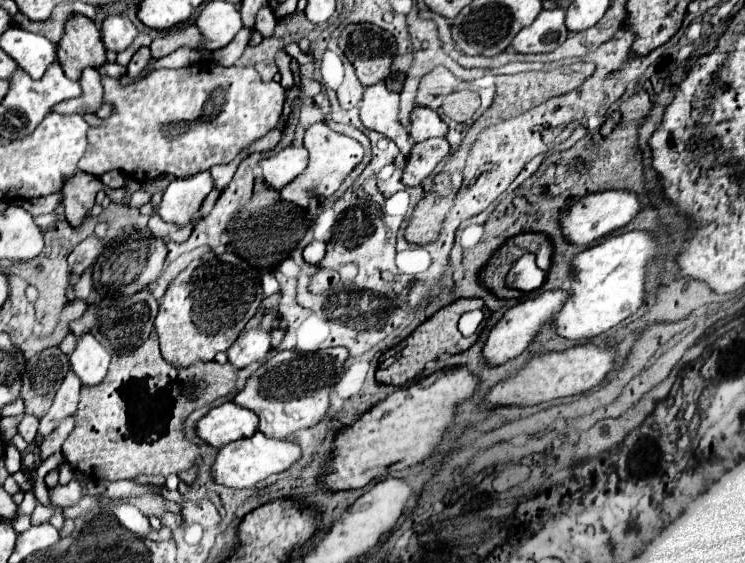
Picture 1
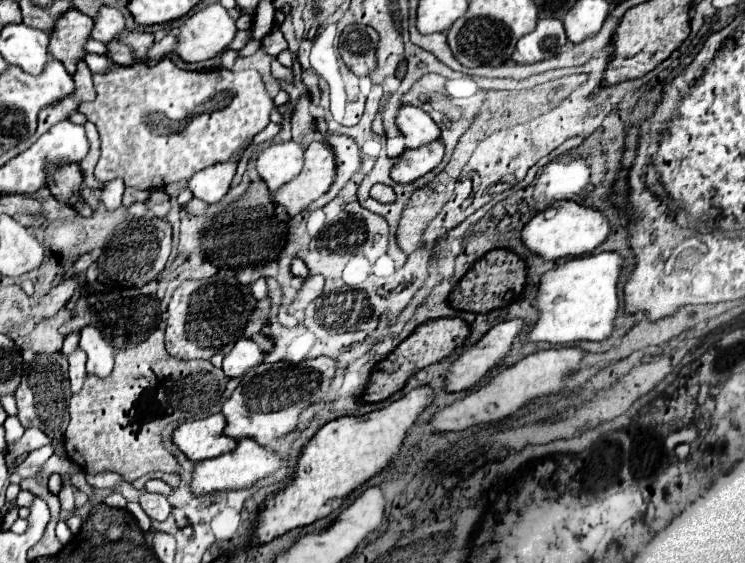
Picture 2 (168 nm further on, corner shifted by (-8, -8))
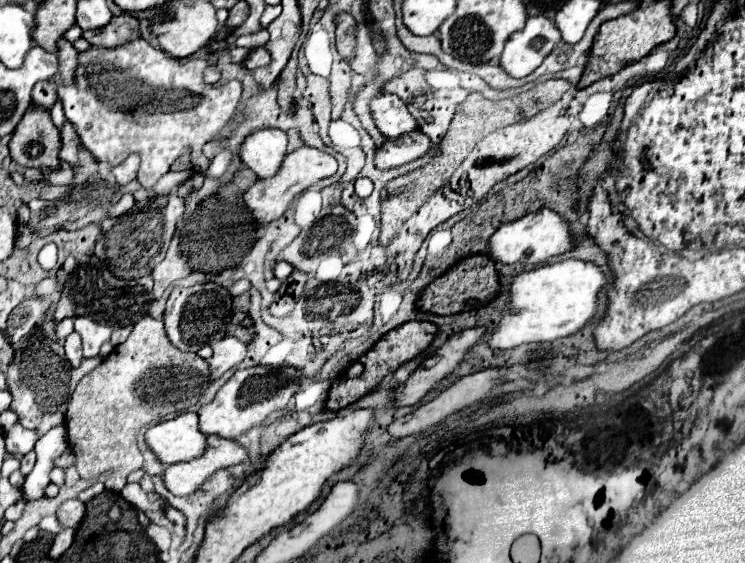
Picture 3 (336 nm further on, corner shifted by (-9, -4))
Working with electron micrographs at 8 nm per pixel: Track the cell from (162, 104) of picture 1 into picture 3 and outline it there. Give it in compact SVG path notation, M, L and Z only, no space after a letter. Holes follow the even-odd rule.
M142 38L112 50L90 48L80 52L78 60L76 84L60 86L58 98L66 118L76 126L84 148L96 162L114 168L130 154L138 154L138 182L144 188L154 186L184 152L190 152L192 168L204 172L202 146L218 138L236 116L242 96L240 80L208 84L204 80L204 70L212 66L210 62L192 58L186 64L178 64ZM94 84L102 88L94 88ZM122 84L124 88L118 88L114 94L110 92L110 86Z

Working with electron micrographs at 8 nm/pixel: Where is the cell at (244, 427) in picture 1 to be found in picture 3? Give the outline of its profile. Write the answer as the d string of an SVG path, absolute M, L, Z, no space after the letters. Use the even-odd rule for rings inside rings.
M194 412L156 424L146 432L146 442L164 464L188 462L204 454L206 448L206 436L200 432Z

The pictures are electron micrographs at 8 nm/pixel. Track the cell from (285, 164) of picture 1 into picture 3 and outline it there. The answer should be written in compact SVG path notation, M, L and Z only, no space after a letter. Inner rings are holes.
M264 128L252 132L242 144L240 158L260 178L272 178L280 170L284 156L288 154L288 136L276 128Z

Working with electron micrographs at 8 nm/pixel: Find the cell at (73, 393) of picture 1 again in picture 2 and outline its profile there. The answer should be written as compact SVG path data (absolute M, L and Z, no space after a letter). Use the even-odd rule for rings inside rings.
M81 348L73 350L69 356L69 380L71 380L71 392L79 392L85 380L85 352Z

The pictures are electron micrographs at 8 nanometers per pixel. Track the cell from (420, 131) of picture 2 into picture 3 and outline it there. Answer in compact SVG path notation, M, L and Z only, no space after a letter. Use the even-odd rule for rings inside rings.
M380 94L372 100L372 116L378 130L388 136L404 136L404 132L418 130L416 118L408 112L406 104L394 94Z

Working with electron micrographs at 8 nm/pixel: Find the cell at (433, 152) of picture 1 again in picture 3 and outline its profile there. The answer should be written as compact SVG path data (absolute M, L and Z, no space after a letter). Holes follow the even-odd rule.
M416 130L410 134L404 134L396 140L386 140L378 150L376 150L376 168L380 170L390 170L398 168L404 164L410 164L424 154L428 154L434 148L434 144L424 136L424 132Z

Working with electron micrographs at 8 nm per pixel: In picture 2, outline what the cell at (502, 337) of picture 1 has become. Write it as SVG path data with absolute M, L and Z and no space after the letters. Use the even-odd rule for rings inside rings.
M521 320L495 324L475 346L451 362L449 370L445 372L445 390L461 392L475 386L511 350L511 342L521 328Z

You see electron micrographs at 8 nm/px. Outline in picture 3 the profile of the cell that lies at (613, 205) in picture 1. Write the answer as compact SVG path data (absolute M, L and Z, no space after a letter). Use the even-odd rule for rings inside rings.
M540 208L514 222L500 226L494 232L494 236L490 238L490 256L496 262L504 262L504 264L516 264L516 262L542 264L542 262L548 262L550 258L570 252L574 246L576 246L576 242L574 242L574 234L570 230L570 222L556 210Z

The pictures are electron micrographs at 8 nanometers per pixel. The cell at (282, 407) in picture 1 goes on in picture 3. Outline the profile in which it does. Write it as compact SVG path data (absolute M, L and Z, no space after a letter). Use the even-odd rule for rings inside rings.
M252 366L236 370L234 376L218 390L216 398L198 410L200 430L204 434L218 434L222 438L238 438L250 428L264 424L272 412L286 408L298 390L296 384L300 384L300 372L296 372L296 368Z

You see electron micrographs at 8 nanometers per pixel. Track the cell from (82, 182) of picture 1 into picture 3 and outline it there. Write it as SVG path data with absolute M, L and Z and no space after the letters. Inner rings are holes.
M30 106L10 140L10 156L24 168L60 168L60 130L48 112Z

